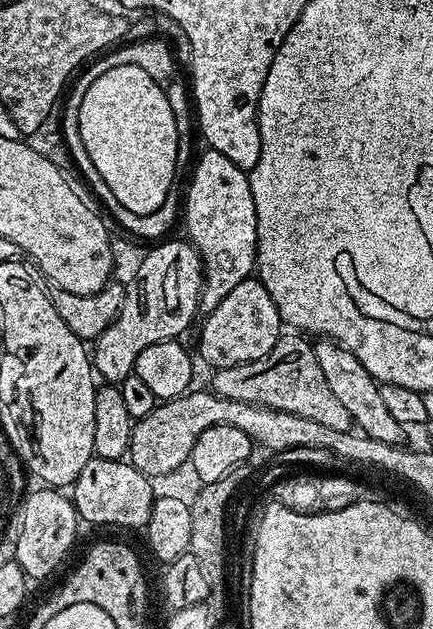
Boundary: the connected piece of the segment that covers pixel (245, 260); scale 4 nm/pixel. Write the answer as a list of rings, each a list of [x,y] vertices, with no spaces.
[[[206,148],[196,165],[185,199],[186,236],[203,261],[202,314],[212,313],[237,284],[248,280],[258,262],[257,215],[250,176],[213,148]]]

